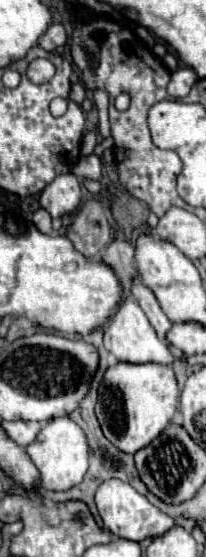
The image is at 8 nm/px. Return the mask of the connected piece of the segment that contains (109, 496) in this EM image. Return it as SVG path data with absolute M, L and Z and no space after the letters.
M106 480L100 484L96 490L96 508L98 514L104 522L104 526L118 538L128 538L128 540L146 540L152 536L160 536L166 530L170 530L176 522L174 518L162 514L156 506L152 506L144 496L140 496L130 484L122 480Z

